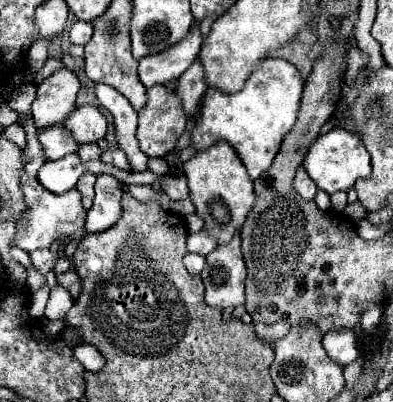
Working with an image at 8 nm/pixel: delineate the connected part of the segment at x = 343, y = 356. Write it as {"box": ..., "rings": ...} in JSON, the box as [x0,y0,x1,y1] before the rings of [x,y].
{"box":[323,329,359,367],"rings":[[[335,329],[327,331],[323,337],[323,347],[335,363],[341,363],[343,367],[353,363],[359,357],[357,349],[357,335],[353,329]]]}

